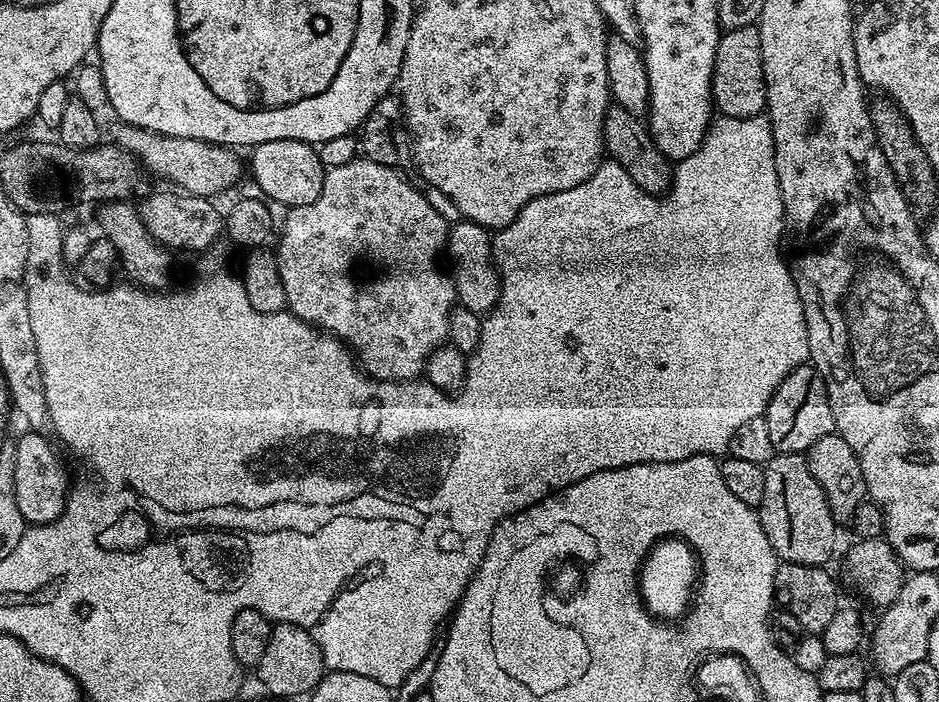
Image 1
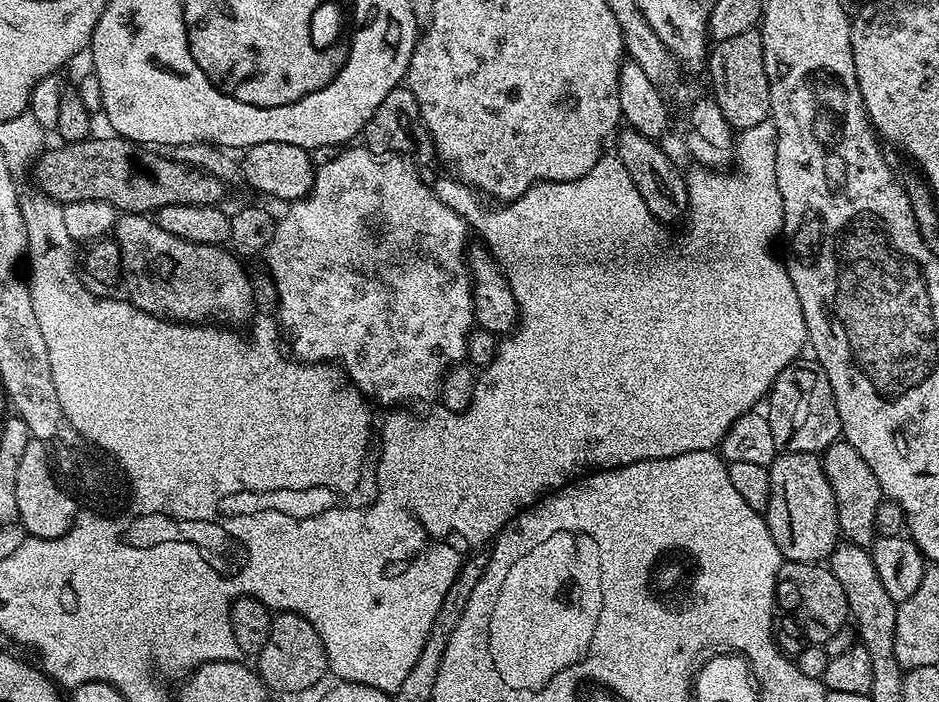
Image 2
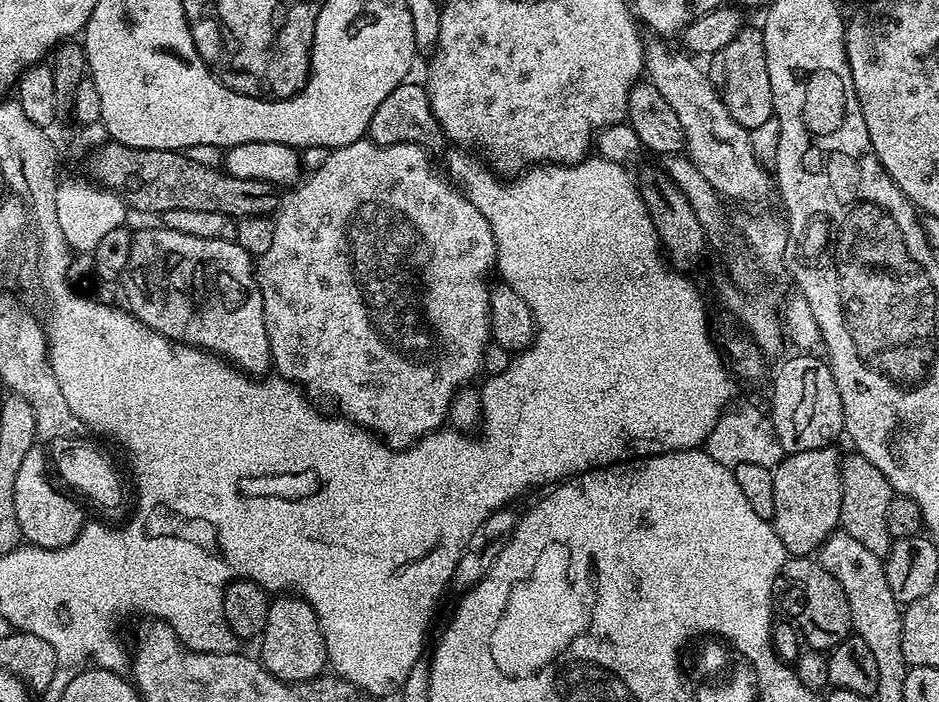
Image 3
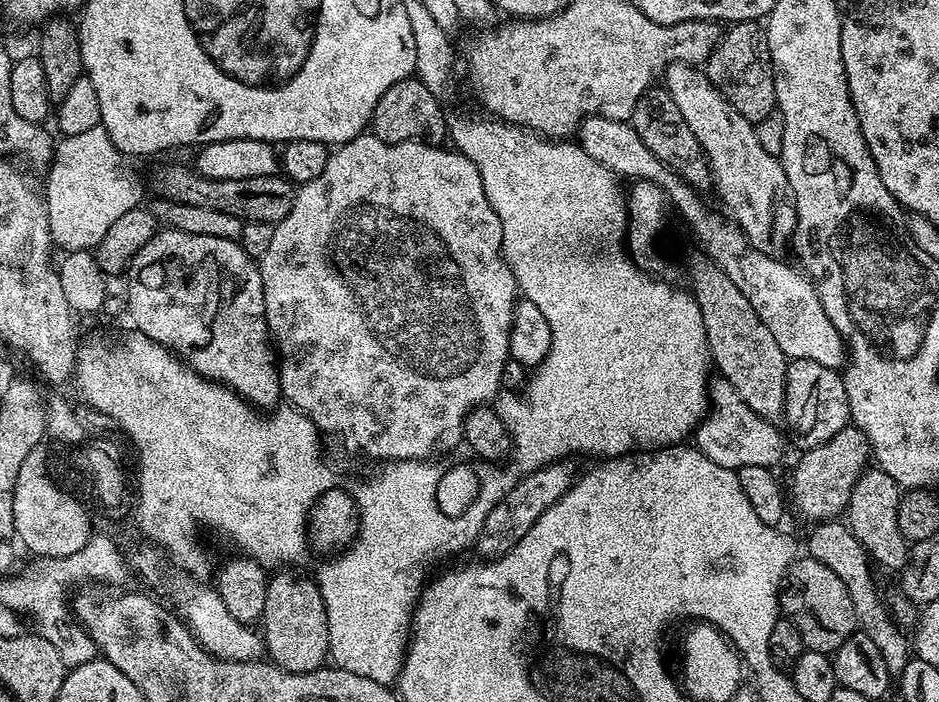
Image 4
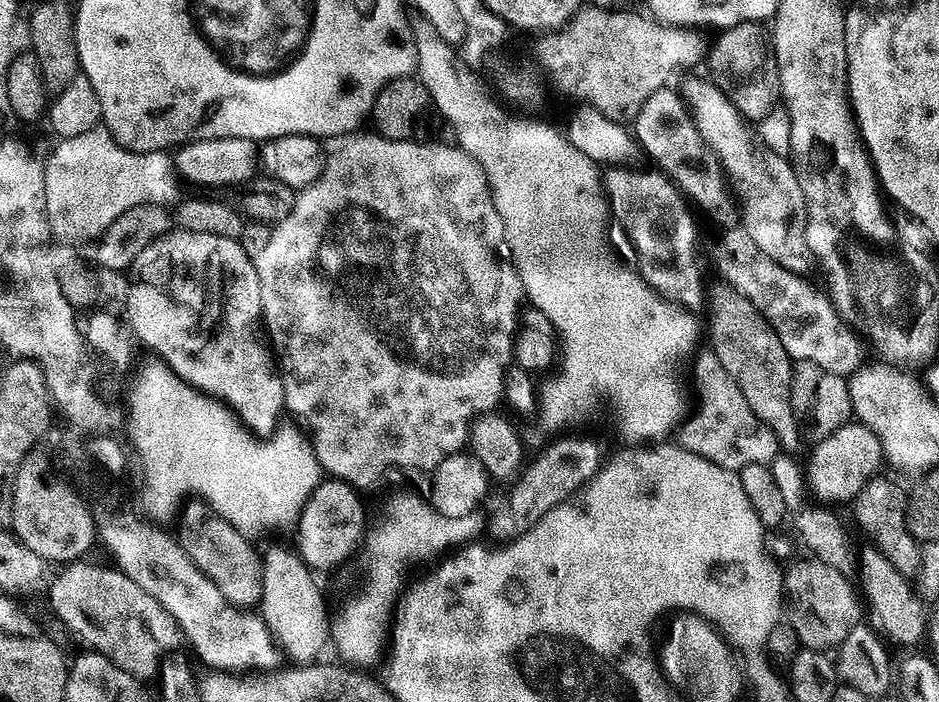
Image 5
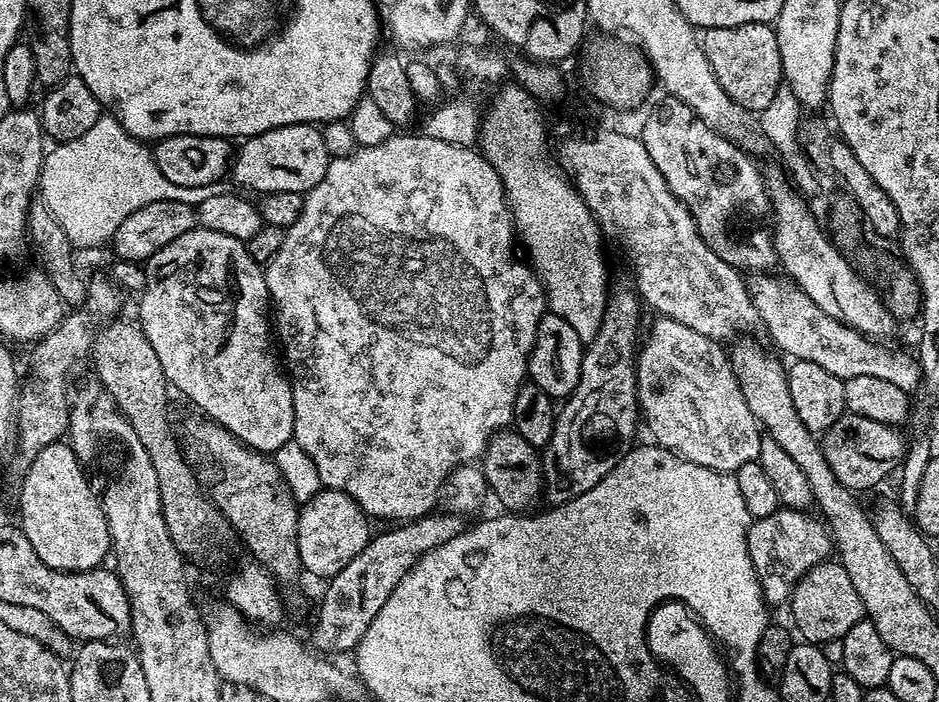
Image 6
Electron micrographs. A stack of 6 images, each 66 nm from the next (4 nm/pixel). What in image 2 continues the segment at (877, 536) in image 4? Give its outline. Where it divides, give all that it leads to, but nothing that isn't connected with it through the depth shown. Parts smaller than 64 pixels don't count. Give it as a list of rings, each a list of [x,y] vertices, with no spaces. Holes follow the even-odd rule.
[[[843,438],[835,440],[822,453],[820,466],[826,474],[826,482],[830,482],[830,490],[834,490],[838,526],[843,539],[861,546],[871,545],[876,536],[874,514],[878,514],[878,506],[882,499],[878,478],[874,478],[874,470],[866,466],[866,458],[862,458],[862,454],[858,454],[858,450],[854,450],[854,446],[850,446]]]

